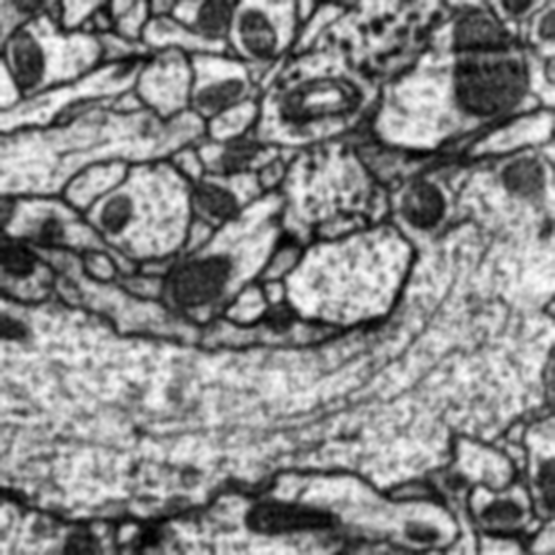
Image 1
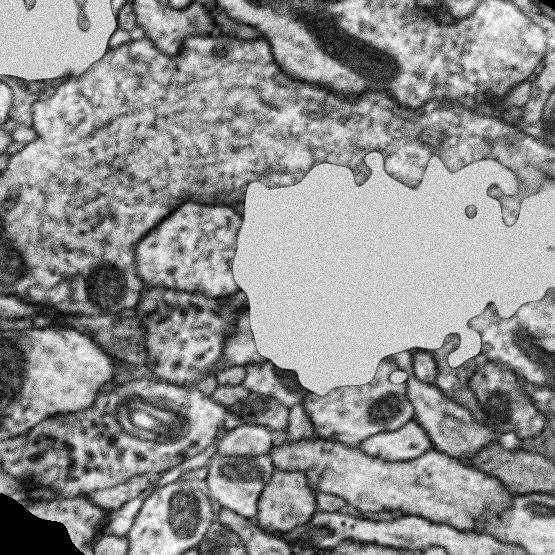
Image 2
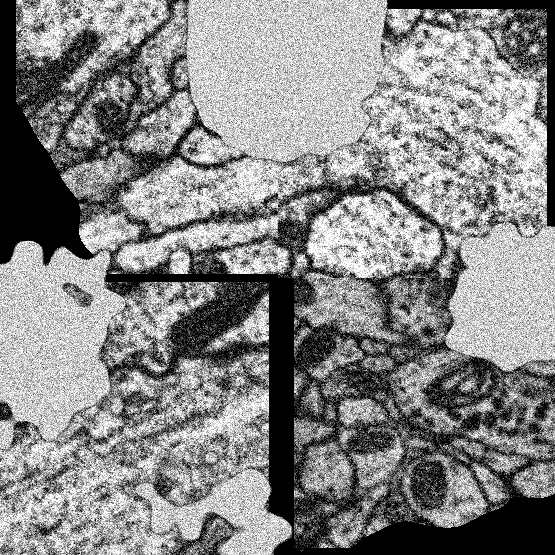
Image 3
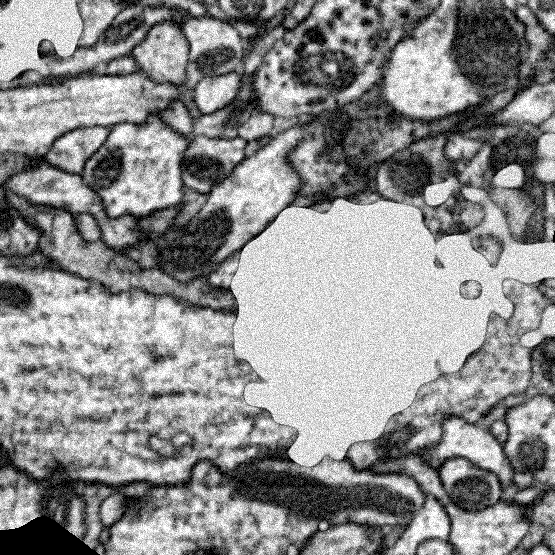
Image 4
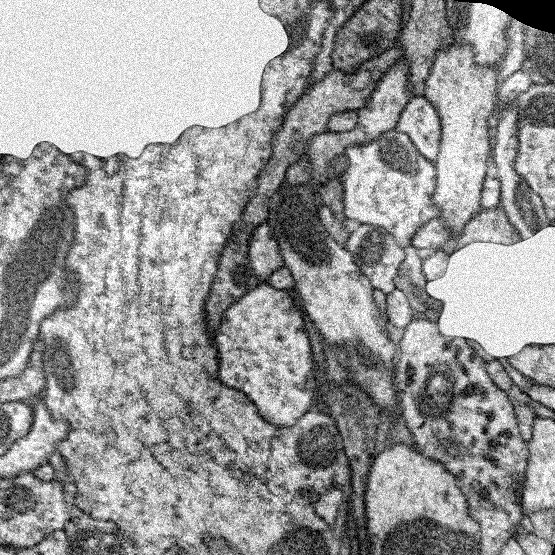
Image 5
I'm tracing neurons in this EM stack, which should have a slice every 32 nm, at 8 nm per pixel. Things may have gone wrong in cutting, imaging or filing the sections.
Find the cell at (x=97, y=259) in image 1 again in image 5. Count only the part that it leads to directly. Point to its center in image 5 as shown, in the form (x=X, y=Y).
(x=346, y=122)

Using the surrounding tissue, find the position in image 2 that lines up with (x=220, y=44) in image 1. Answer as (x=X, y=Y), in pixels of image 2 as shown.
(x=220, y=516)

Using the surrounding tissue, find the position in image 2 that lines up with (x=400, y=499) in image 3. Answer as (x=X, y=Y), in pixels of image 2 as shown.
(x=213, y=530)

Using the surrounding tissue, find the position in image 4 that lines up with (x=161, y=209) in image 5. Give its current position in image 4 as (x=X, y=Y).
(x=217, y=381)

